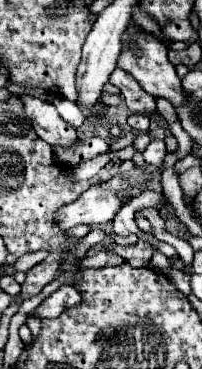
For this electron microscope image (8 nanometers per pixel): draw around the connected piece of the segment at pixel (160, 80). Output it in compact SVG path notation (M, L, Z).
M138 34L134 36L134 44L138 50L142 50L142 56L138 56L132 50L122 50L120 58L118 58L118 66L122 66L128 74L132 74L136 78L136 82L148 92L154 94L154 98L166 98L168 102L172 102L174 106L180 106L186 102L186 92L182 90L182 80L176 74L176 68L170 64L166 52L168 48L156 40L152 34Z

